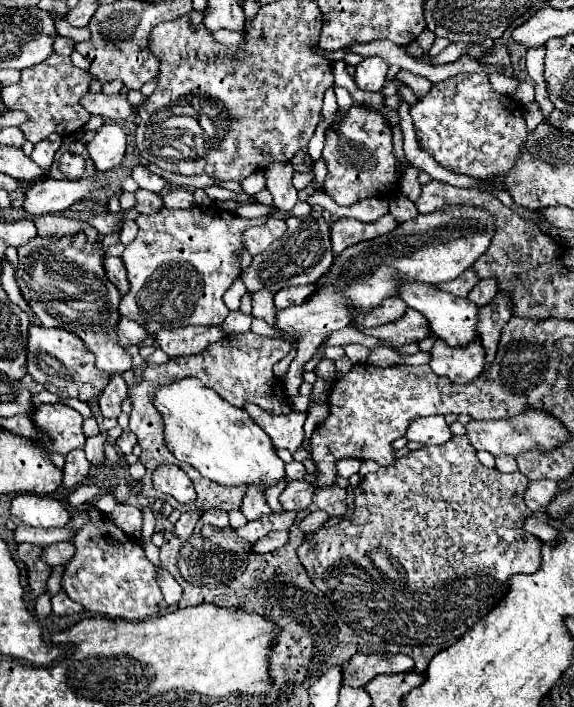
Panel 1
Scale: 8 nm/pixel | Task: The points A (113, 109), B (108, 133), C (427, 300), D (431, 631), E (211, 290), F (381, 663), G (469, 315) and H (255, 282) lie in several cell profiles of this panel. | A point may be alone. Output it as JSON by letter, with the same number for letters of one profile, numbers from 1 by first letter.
{"A":1,"B":2,"C":3,"D":4,"E":5,"F":6,"G":3,"H":7}

